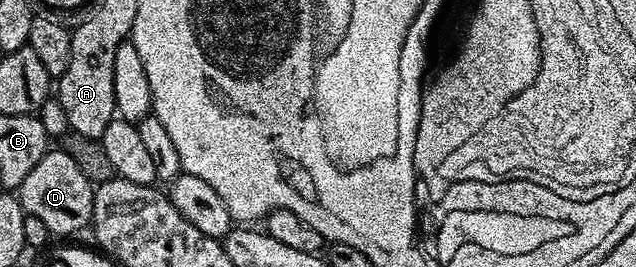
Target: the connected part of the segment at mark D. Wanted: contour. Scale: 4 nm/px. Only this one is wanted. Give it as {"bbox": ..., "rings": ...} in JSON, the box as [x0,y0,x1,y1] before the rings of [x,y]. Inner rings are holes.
{"bbox":[16,147,95,235],"rings":[[[54,147],[44,154],[36,167],[32,167],[28,179],[24,179],[22,186],[16,190],[16,196],[29,216],[40,219],[40,223],[44,223],[52,235],[58,235],[74,233],[91,224],[94,190],[95,186],[86,178],[84,171],[76,167],[76,159],[63,153],[61,148]]]}

